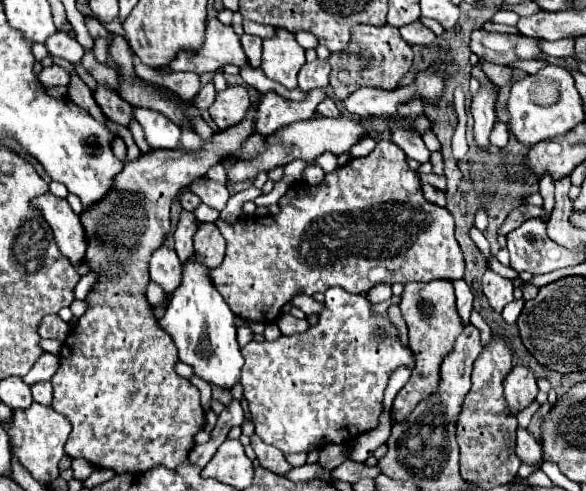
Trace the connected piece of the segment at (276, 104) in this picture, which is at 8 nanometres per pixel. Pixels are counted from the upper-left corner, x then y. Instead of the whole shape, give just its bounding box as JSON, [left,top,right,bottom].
[256,90,326,134]

